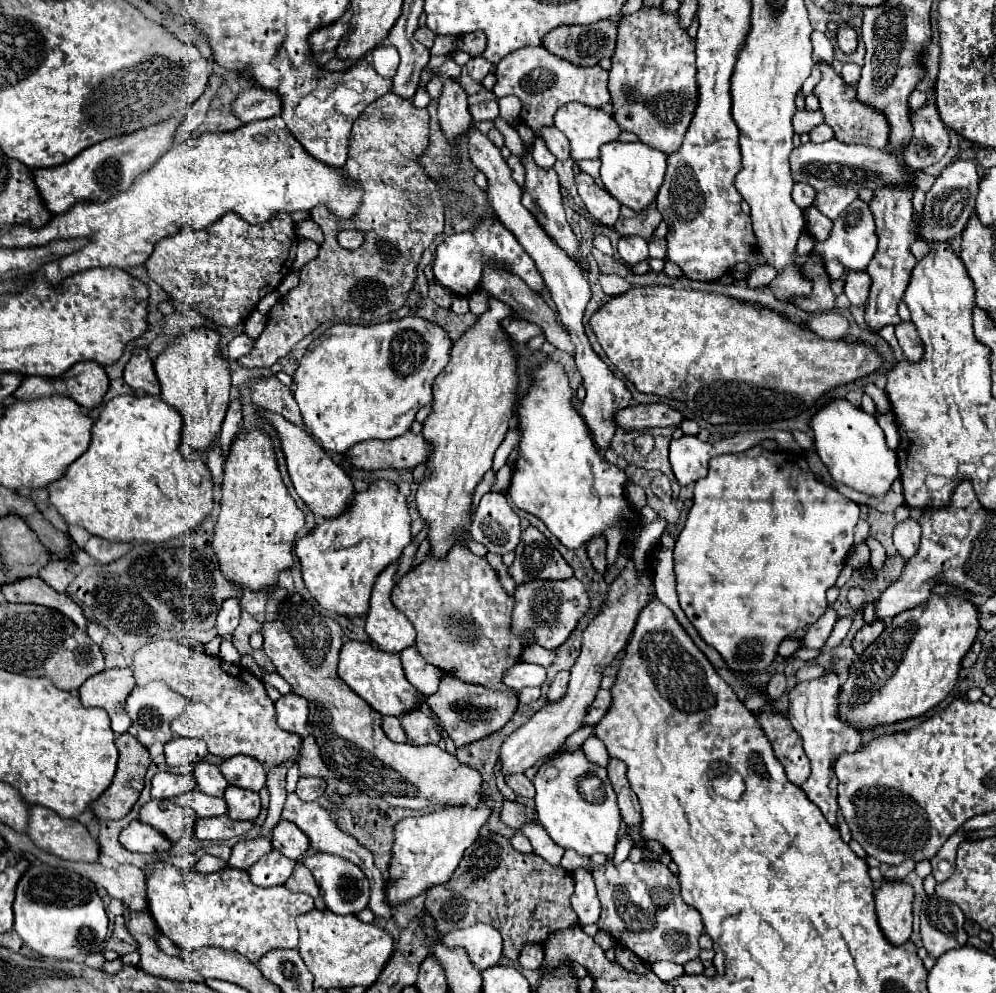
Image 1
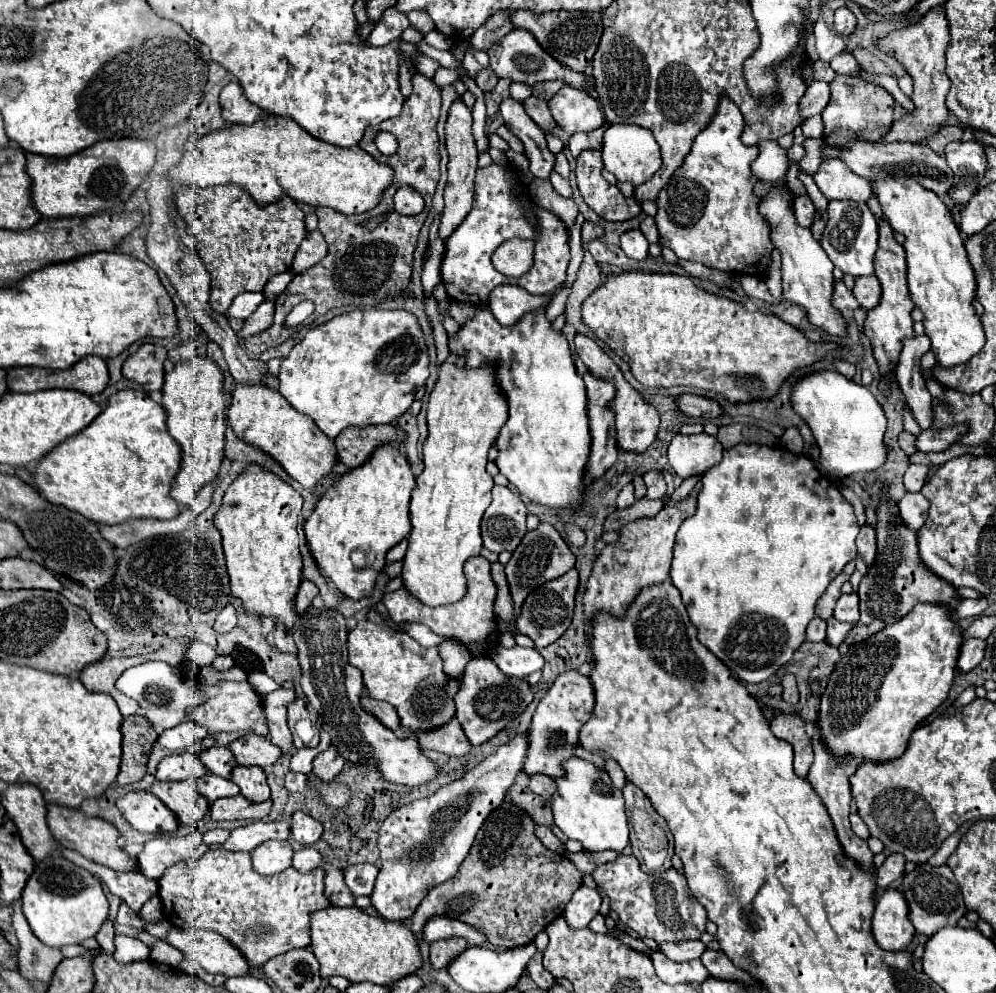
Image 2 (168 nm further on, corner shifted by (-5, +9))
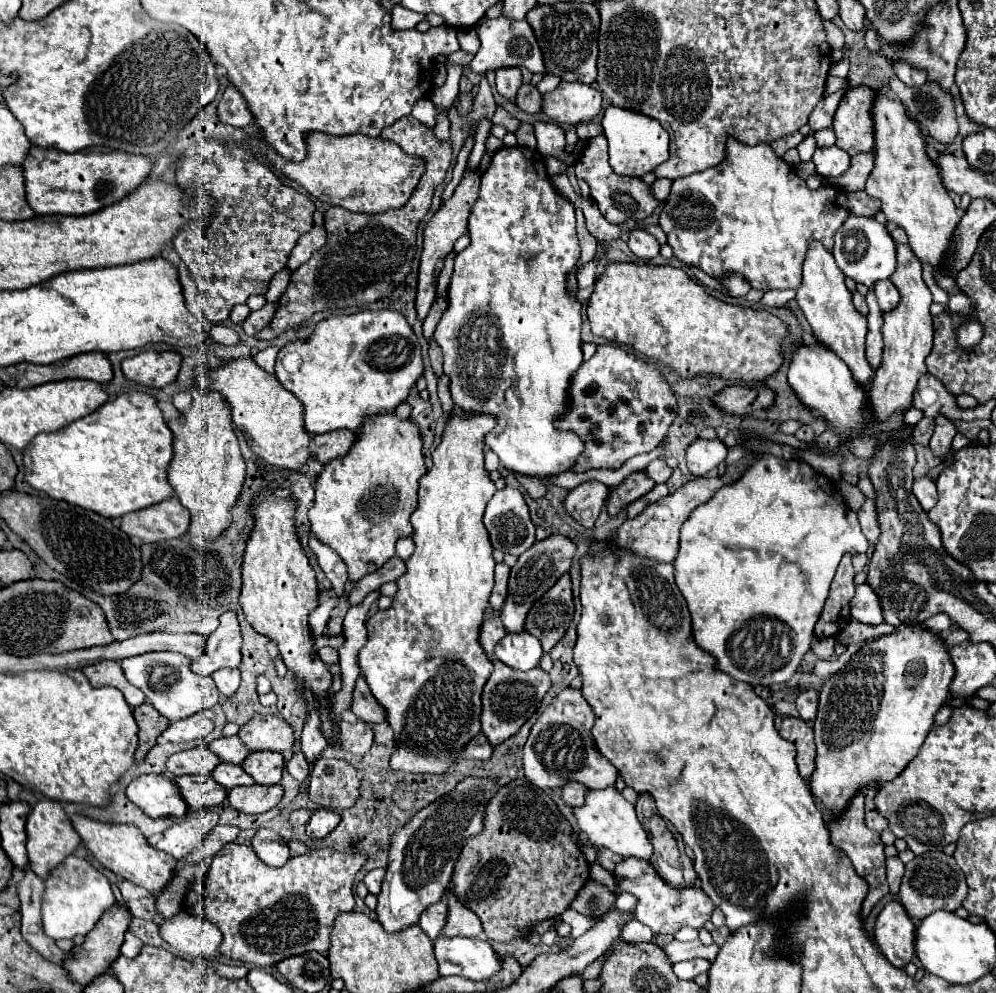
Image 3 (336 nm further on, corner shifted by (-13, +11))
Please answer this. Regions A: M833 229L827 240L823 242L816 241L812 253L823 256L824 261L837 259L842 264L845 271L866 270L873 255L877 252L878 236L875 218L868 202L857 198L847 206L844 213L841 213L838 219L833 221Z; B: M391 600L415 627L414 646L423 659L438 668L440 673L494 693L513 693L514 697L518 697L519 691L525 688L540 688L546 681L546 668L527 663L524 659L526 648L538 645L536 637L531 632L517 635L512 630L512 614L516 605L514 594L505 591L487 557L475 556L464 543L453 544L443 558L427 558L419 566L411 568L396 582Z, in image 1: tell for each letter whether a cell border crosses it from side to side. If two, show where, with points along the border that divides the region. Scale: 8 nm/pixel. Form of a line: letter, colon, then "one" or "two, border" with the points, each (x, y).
A: one
B: two, border (524, 659), (513, 665), (503, 675), (503, 680), (518, 691)

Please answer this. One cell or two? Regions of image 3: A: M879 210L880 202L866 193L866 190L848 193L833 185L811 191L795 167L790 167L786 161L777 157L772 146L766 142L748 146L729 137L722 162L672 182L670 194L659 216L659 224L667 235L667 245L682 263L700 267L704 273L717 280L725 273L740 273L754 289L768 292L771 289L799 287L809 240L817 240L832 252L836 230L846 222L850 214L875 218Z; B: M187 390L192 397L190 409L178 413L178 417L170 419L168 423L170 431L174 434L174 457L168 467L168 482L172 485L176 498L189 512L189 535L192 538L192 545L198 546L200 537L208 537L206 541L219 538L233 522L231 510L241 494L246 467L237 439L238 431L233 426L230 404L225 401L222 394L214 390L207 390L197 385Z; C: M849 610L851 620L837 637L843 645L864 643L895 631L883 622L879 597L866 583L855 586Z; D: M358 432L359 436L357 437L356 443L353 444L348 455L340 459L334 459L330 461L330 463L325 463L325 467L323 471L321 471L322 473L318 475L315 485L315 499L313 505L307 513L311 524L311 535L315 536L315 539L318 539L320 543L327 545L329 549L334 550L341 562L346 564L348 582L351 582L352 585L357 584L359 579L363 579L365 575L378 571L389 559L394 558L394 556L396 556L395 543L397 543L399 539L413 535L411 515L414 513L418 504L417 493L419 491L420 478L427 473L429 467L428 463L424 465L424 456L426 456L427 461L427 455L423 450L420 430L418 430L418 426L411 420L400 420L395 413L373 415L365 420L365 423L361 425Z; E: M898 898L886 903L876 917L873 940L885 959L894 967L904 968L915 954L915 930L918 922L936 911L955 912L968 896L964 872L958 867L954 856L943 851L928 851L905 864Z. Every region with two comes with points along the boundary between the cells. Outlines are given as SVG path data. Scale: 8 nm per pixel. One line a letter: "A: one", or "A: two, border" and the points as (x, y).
A: one
B: one
C: two, border (851, 620), (856, 619), (869, 624), (883, 622)
D: one
E: two, border (897, 898), (906, 913), (917, 923)

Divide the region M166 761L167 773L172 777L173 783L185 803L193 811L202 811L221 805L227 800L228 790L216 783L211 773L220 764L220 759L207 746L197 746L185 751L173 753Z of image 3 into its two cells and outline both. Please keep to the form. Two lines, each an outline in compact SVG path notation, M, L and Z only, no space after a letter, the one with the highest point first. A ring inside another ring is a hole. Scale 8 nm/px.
M197 746L185 751L173 753L166 761L170 777L182 775L211 775L220 764L220 759L207 746Z
M211 775L173 776L172 780L182 799L193 811L213 810L227 800L228 790L216 783Z

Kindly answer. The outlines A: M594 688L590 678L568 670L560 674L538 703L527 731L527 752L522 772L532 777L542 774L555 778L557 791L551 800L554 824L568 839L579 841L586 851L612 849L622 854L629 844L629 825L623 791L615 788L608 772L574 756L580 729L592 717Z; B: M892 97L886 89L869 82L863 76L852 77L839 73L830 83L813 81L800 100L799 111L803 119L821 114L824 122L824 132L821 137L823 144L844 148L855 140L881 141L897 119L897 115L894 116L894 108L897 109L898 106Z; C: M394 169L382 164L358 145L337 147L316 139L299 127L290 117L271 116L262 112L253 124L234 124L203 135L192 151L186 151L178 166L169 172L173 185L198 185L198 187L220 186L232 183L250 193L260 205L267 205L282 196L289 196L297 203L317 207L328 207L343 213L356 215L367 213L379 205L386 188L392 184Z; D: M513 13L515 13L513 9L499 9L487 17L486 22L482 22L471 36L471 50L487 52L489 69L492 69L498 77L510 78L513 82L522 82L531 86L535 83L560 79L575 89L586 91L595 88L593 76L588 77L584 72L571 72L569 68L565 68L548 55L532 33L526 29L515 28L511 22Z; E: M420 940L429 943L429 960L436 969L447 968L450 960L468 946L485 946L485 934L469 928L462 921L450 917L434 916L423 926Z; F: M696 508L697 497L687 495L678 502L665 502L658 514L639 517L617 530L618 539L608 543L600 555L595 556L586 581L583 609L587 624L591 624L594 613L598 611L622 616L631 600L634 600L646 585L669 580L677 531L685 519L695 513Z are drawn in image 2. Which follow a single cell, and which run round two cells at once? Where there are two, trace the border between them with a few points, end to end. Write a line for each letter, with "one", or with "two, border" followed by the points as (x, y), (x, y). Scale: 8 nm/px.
A: two, border (574, 756), (564, 764), (565, 774), (555, 778)
B: two, border (830, 83), (830, 94), (821, 113)
C: one
D: two, border (514, 28), (497, 40), (487, 51)
E: two, border (429, 943), (449, 936), (461, 936), (469, 945)
F: one

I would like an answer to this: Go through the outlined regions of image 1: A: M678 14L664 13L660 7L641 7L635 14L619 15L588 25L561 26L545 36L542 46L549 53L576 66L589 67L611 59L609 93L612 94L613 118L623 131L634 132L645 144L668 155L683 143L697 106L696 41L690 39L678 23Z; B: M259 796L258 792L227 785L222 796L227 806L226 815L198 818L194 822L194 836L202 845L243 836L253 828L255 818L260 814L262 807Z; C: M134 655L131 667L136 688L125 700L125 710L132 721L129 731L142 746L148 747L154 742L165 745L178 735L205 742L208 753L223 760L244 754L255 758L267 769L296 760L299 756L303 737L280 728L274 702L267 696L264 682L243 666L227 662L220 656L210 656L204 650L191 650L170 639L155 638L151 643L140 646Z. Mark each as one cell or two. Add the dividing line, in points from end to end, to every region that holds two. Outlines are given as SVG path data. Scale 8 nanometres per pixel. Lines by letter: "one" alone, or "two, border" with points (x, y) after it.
A: two, border (618, 18), (616, 46), (613, 55), (609, 58)
B: two, border (226, 815), (234, 820), (253, 821)
C: two, border (136, 687), (158, 680), (185, 699), (187, 704), (184, 710), (170, 726), (175, 735)

